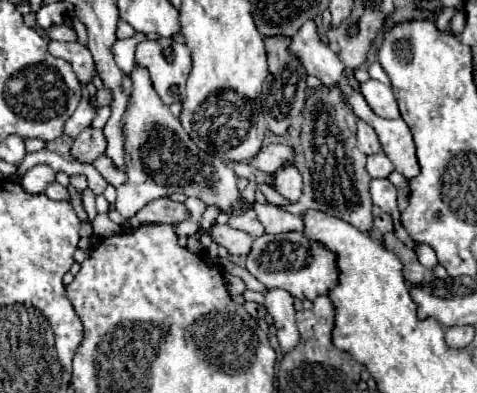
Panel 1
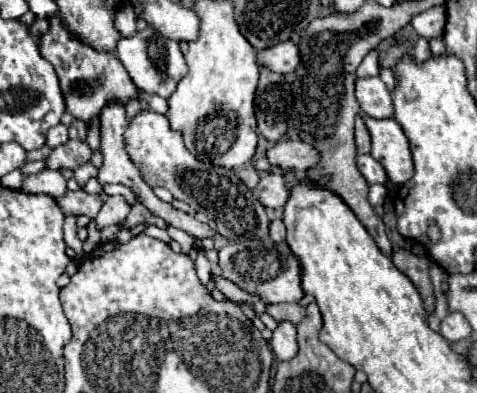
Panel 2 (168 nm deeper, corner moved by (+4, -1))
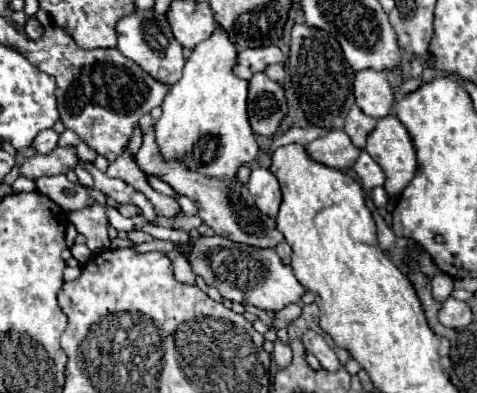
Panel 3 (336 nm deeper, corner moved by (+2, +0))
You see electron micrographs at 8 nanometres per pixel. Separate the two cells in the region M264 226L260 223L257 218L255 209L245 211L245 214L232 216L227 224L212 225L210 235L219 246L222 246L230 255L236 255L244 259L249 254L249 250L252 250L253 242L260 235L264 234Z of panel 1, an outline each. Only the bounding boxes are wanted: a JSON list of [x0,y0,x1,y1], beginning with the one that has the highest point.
[[227,209,265,239],[210,224,254,259]]

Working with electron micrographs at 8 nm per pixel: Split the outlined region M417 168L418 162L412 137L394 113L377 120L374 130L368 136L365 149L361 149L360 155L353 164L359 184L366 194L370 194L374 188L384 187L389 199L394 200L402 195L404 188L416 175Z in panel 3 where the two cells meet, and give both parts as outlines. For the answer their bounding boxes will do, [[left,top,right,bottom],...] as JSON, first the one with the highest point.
[[365,114,418,200],[353,149,385,194]]

